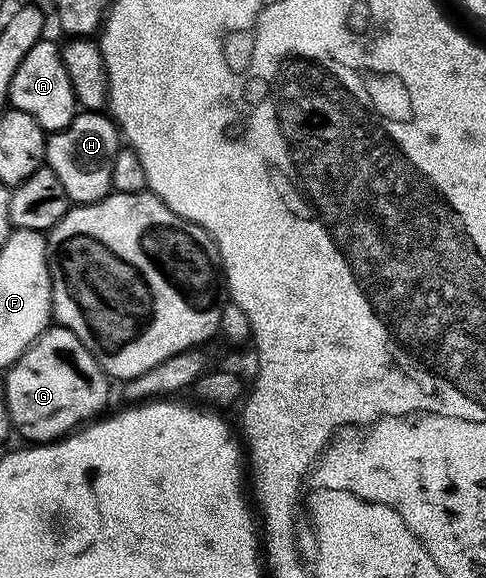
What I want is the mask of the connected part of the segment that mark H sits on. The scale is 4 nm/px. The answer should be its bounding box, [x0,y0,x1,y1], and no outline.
[45,111,121,205]

